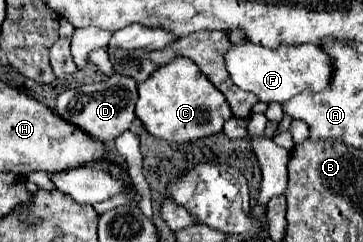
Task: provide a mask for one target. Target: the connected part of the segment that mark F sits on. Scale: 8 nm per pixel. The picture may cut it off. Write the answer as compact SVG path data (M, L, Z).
M244 38L240 44L232 44L232 48L224 54L226 70L232 76L232 82L246 92L258 96L260 102L288 102L292 96L300 94L306 88L324 90L332 78L332 62L330 58L314 44L300 46L278 46L266 48Z

